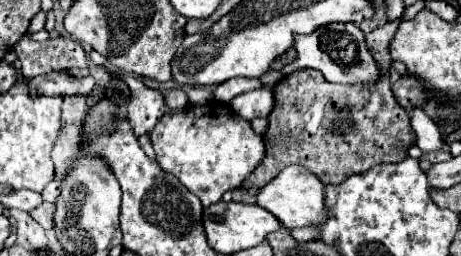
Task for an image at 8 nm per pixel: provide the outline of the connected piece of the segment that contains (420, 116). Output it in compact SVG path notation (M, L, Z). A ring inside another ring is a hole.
M413 108L411 128L413 128L413 134L415 134L415 146L419 146L423 152L443 150L443 146L445 146L443 134L439 132L435 122L421 108Z

